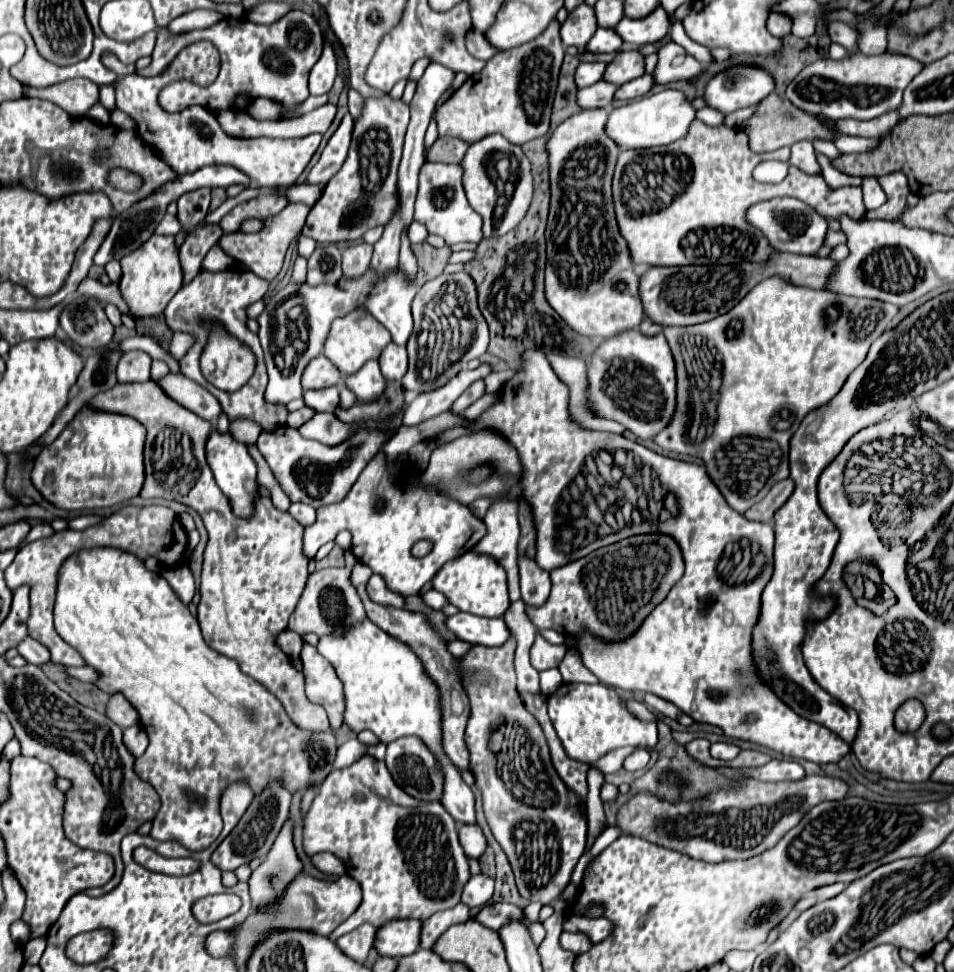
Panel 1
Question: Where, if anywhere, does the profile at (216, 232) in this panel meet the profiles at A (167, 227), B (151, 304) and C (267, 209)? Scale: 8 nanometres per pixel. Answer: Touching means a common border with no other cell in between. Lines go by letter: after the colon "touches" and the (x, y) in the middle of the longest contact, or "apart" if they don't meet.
A: touches (178, 222)
B: touches (181, 265)
C: touches (221, 228)

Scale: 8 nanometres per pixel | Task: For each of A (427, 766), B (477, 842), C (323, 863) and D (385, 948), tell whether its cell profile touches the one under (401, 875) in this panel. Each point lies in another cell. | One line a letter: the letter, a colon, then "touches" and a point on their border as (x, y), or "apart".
A: touches (403, 788)
B: touches (459, 842)
C: touches (335, 856)
D: touches (401, 919)

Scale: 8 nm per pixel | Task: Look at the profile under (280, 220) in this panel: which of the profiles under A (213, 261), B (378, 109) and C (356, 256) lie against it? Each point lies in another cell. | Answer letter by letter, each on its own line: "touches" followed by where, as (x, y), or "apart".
A: touches (227, 253)
B: touches (305, 220)
C: apart

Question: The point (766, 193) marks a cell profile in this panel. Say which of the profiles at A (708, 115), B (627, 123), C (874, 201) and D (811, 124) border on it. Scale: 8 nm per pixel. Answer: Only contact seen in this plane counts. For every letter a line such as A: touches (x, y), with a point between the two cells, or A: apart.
A: touches (708, 124)
B: touches (663, 144)
C: touches (863, 199)
D: touches (759, 152)

